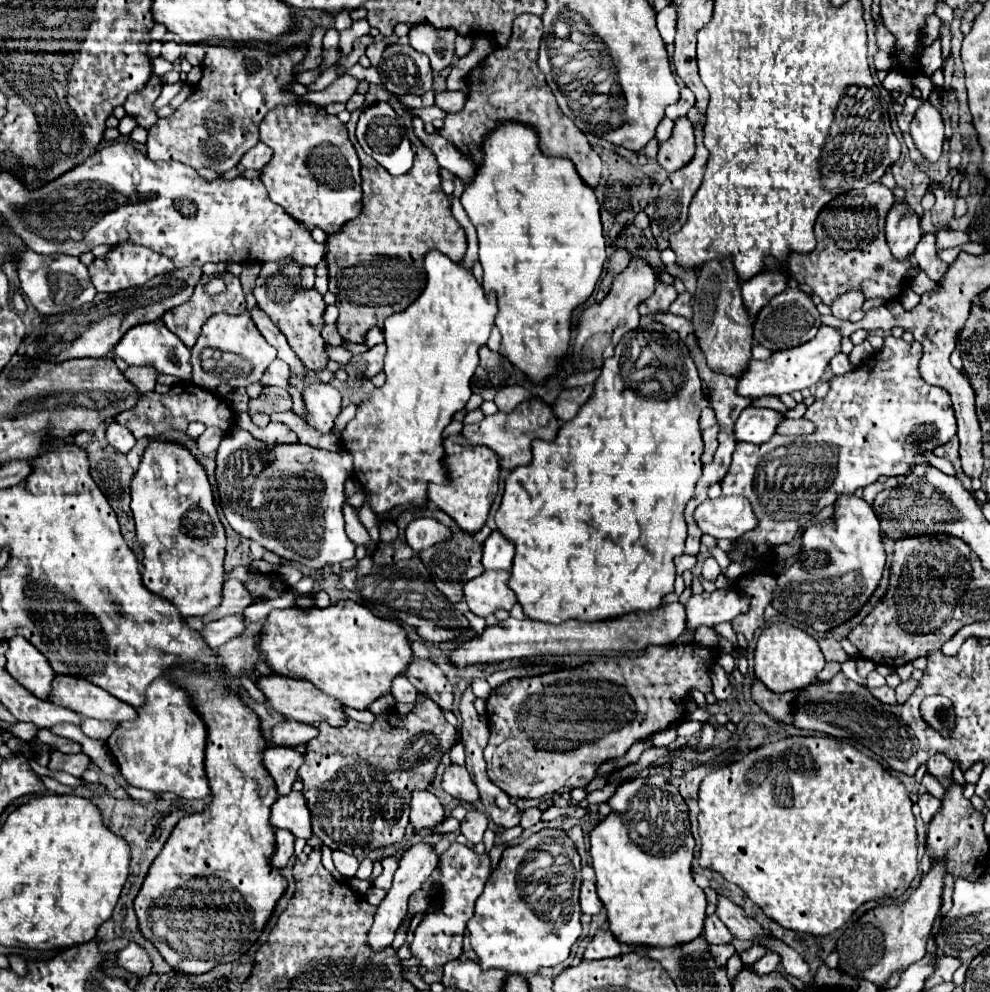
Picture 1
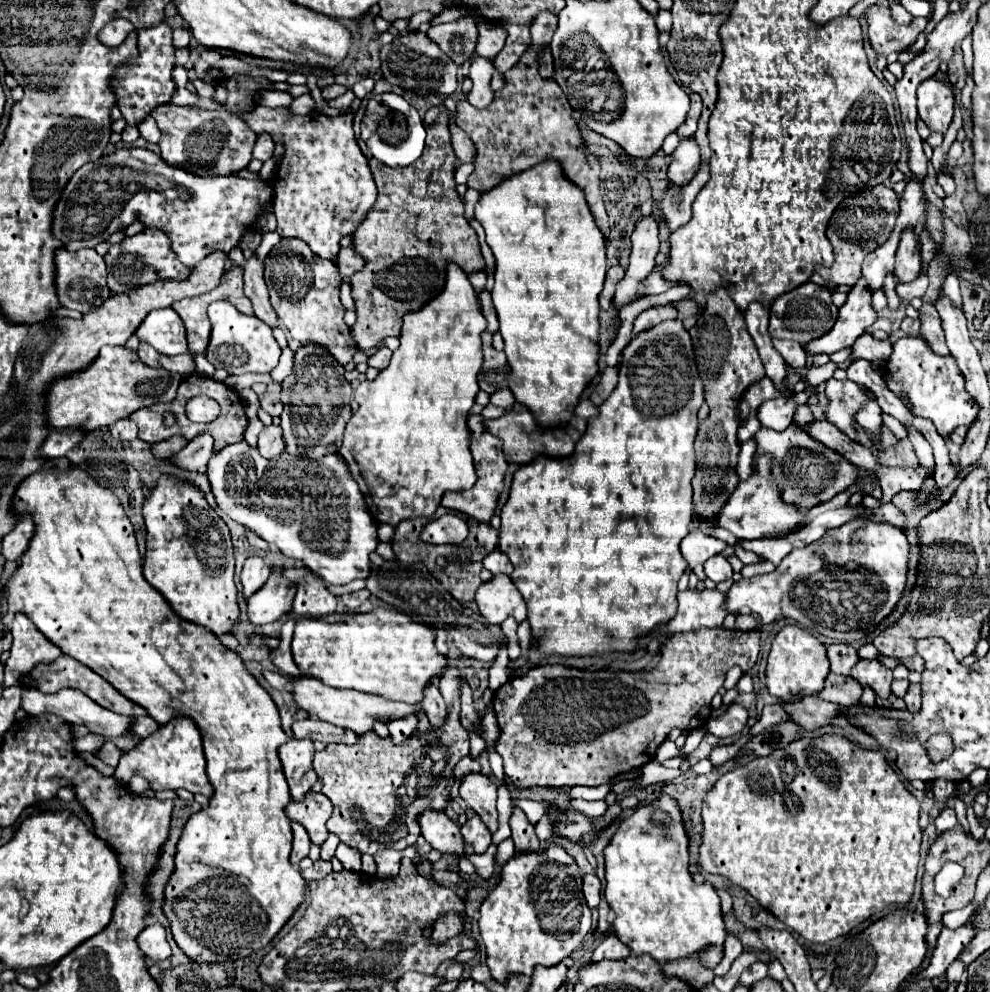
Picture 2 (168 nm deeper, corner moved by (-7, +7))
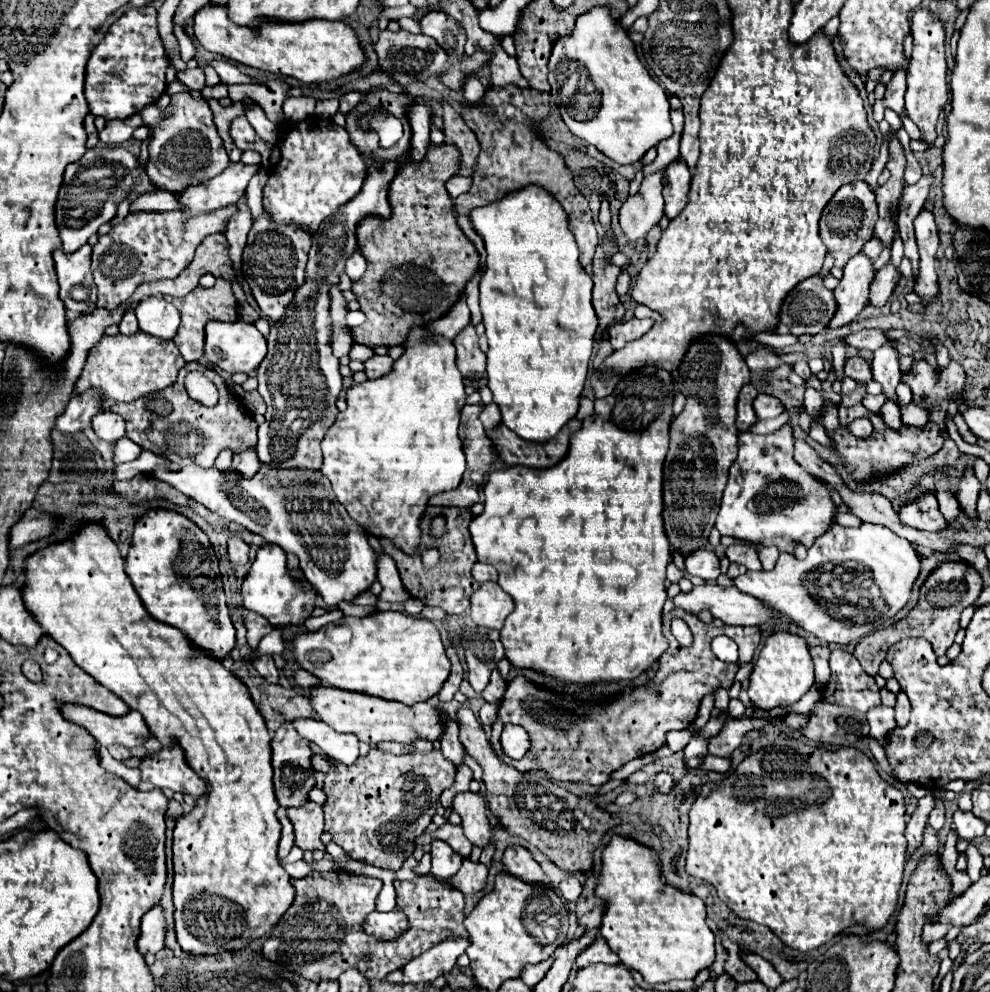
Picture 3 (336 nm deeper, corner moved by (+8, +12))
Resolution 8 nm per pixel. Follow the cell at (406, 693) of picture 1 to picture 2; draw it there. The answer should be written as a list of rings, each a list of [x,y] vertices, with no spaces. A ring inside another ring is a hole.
[[[433,683],[427,685],[427,689],[423,689],[423,691],[425,693],[423,693],[421,705],[423,705],[423,709],[425,709],[431,725],[433,727],[441,727],[441,723],[445,721],[445,715],[447,715],[447,705],[445,705],[439,689]]]

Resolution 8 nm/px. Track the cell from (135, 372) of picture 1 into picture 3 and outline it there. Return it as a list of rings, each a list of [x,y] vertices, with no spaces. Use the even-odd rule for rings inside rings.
[[[130,310],[130,312],[126,312],[126,314],[122,316],[122,320],[120,320],[120,332],[126,334],[126,336],[130,336],[130,334],[134,334],[136,330],[138,330],[138,320],[136,320],[136,314]]]

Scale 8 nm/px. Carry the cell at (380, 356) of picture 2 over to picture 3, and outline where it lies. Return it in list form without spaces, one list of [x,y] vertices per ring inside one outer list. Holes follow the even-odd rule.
[[[374,356],[374,358],[370,358],[368,362],[364,362],[364,366],[366,366],[366,376],[370,378],[370,380],[374,380],[374,378],[380,378],[380,376],[386,376],[390,370],[392,370],[392,364],[394,364],[394,360],[390,358],[390,356]]]

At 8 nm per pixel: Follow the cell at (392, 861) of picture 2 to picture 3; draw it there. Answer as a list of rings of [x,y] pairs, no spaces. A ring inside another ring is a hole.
[[[444,824],[434,831],[427,831],[422,836],[416,838],[415,846],[430,844],[432,840],[444,840],[448,846],[452,846],[462,858],[470,856],[472,844],[468,842],[468,838],[464,838],[462,826],[454,826],[454,824]]]

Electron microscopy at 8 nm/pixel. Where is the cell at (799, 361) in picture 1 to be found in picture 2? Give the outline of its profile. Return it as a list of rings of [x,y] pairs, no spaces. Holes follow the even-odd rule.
[[[859,279],[855,287],[849,291],[845,305],[839,309],[839,317],[833,329],[815,341],[809,341],[803,347],[803,351],[811,357],[817,357],[823,353],[833,355],[845,347],[851,347],[855,339],[873,325],[875,319],[877,319],[877,313],[871,307],[871,293],[867,291],[867,283]]]

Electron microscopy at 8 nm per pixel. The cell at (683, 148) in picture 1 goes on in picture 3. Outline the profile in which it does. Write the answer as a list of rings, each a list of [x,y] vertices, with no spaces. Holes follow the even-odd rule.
[[[680,160],[674,162],[668,168],[668,176],[666,176],[666,186],[664,186],[664,200],[666,200],[666,208],[664,208],[664,216],[668,220],[674,220],[684,206],[688,204],[688,190],[690,190],[690,172],[688,166],[682,164]]]

